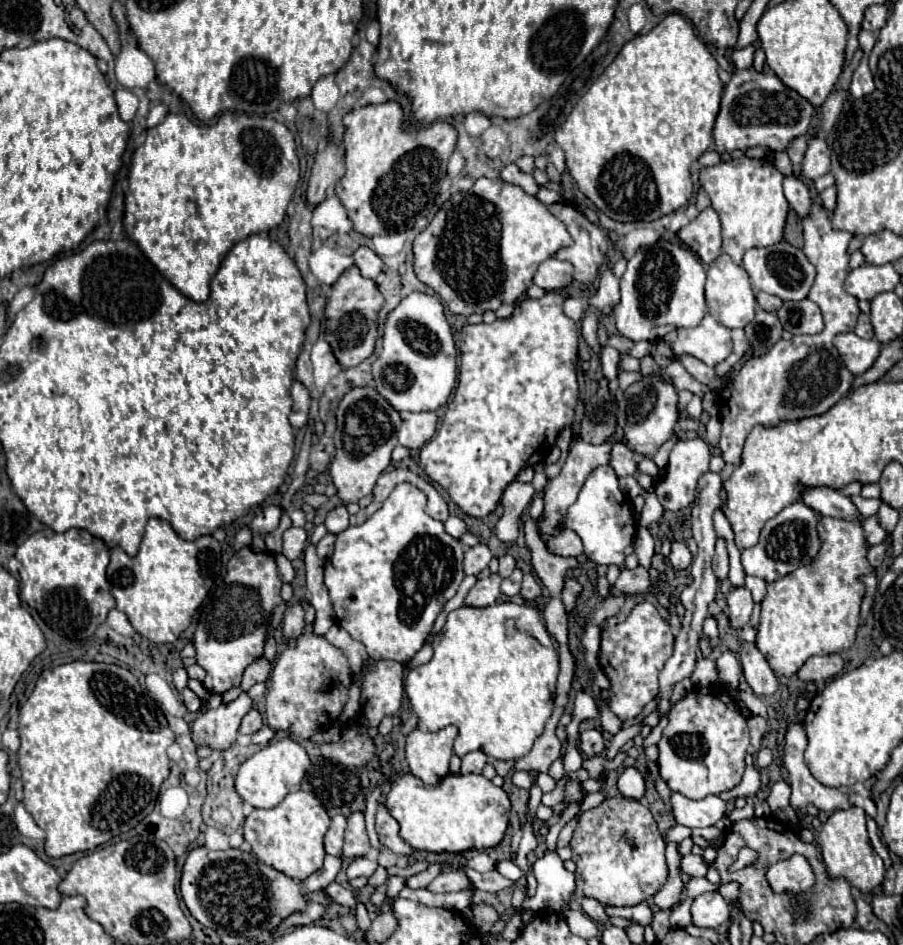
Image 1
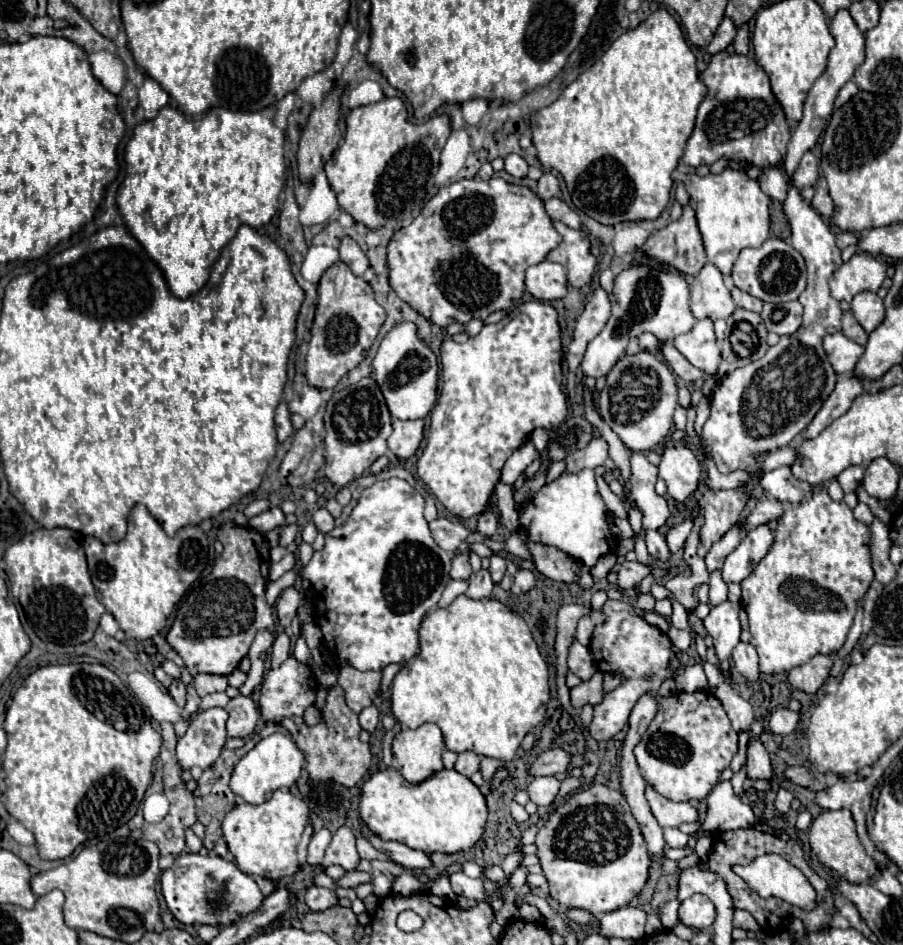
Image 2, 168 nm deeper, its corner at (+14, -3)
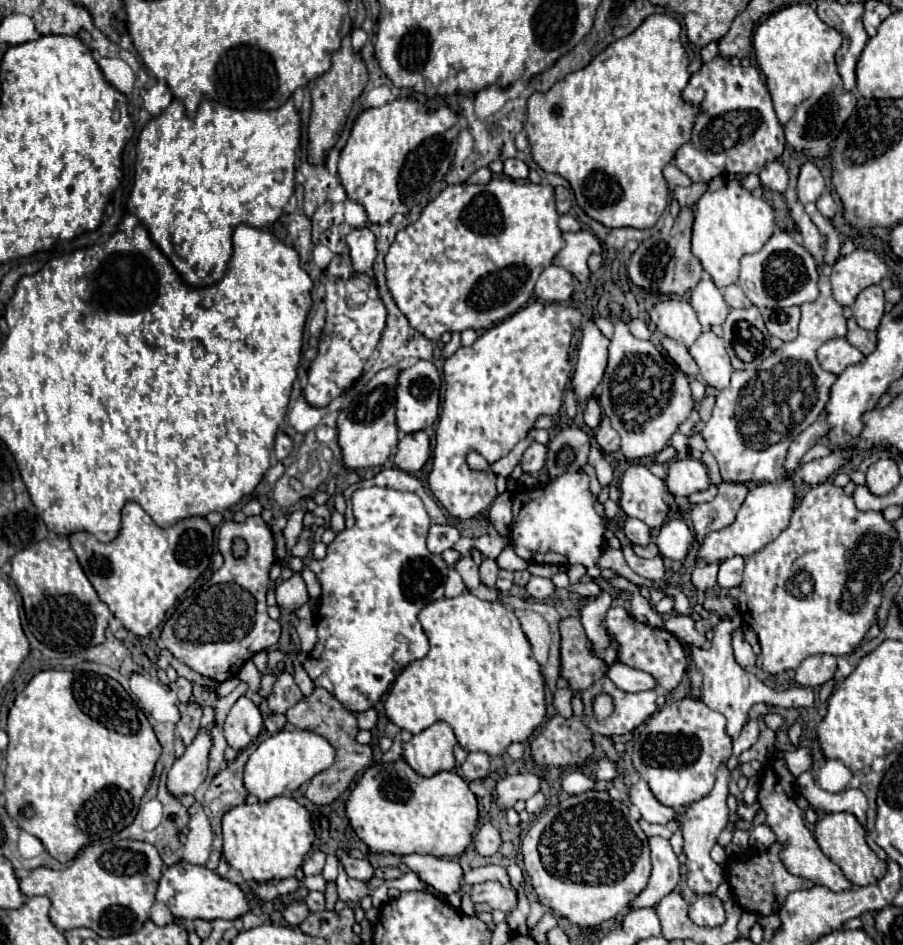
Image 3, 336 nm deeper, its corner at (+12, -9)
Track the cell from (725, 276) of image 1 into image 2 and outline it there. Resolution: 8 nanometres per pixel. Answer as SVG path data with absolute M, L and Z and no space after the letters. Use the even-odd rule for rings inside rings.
M706 264L690 284L690 310L694 318L726 320L734 312L730 290L724 284L722 272L714 264Z

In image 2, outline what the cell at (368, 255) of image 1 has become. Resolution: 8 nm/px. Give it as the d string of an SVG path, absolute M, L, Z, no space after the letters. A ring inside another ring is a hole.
M344 236L342 238L342 244L340 244L340 260L348 264L348 268L356 274L356 276L364 276L366 268L370 266L364 250L350 238L350 236Z

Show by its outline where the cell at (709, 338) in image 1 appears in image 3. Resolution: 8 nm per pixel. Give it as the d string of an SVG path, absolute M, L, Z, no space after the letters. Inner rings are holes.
M704 330L700 338L688 348L690 356L696 360L700 374L704 376L706 384L714 390L722 390L730 384L730 358L726 354L722 338L718 338L712 330Z

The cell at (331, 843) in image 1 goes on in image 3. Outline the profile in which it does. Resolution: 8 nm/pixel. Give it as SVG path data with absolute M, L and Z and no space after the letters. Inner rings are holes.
M314 852L314 854L310 854L306 860L304 860L304 864L302 864L302 870L304 870L304 874L306 876L312 876L312 874L320 874L322 872L322 868L324 868L324 860L326 860L326 854L324 852Z

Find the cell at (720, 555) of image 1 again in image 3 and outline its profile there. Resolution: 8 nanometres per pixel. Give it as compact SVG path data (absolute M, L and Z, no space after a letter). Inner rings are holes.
M722 481L718 486L718 494L712 502L692 506L690 520L698 544L702 544L710 532L722 530L734 522L736 512L740 510L746 494L748 488L744 484Z

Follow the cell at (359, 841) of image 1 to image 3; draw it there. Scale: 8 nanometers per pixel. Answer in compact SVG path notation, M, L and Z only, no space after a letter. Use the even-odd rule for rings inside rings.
M338 848L336 850L336 858L338 858L338 862L342 864L342 868L346 870L346 874L350 876L350 878L356 878L356 880L364 880L364 882L368 882L372 876L374 876L374 868L370 866L370 862L366 860L366 858L352 858L350 854L348 854L348 850L344 850L344 848Z

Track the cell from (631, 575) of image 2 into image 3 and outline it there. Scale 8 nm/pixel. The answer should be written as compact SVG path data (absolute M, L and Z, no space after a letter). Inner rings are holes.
M622 538L622 552L624 552L624 558L628 562L628 566L642 578L648 578L648 580L660 580L664 576L664 564L662 564L662 558L656 556L652 560L644 560L644 558L638 558L634 552L632 552L632 544Z

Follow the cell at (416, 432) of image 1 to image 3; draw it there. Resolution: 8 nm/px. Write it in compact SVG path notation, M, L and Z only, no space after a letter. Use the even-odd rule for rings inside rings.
M424 430L404 434L398 440L394 462L406 472L418 472L430 456L430 438Z

